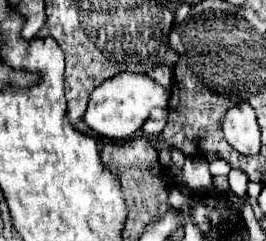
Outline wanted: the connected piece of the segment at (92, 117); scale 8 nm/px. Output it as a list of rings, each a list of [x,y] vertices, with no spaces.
[[[121,73],[121,75],[115,75],[113,79],[103,81],[99,87],[95,87],[83,121],[99,135],[105,135],[111,139],[127,139],[137,129],[143,127],[151,109],[167,107],[167,105],[169,105],[167,87],[159,85],[155,79],[151,79],[145,73]]]

